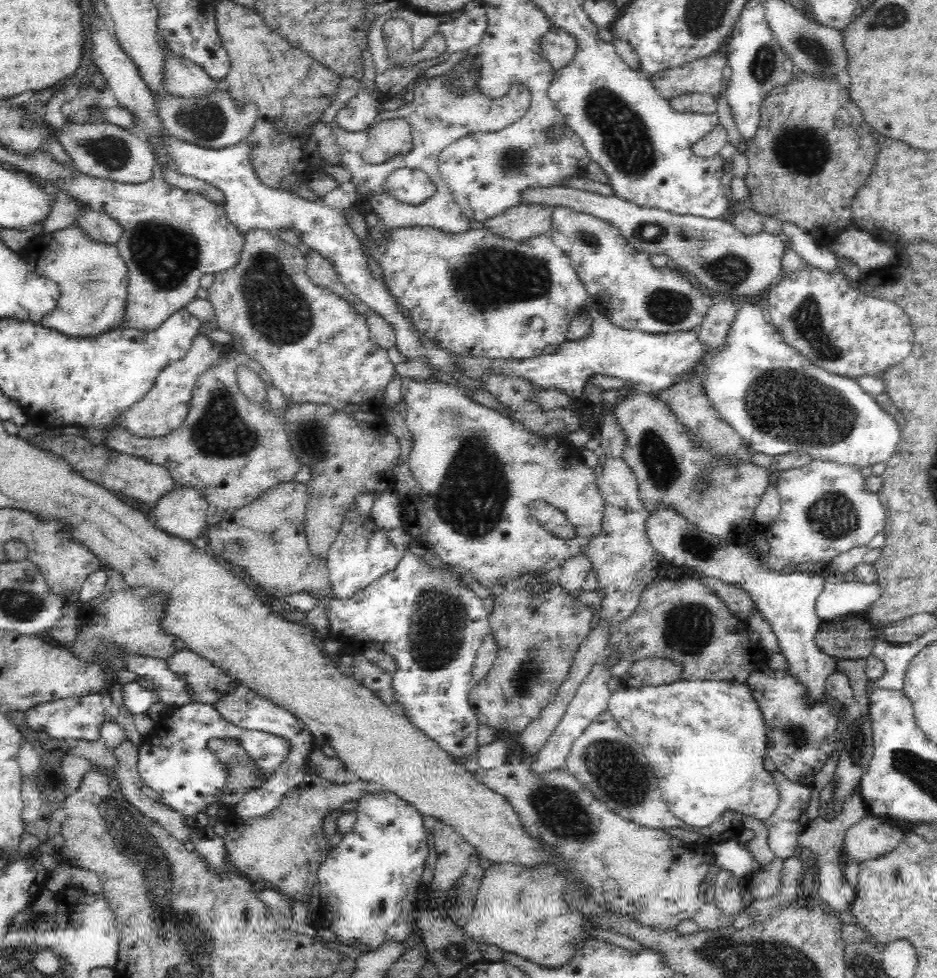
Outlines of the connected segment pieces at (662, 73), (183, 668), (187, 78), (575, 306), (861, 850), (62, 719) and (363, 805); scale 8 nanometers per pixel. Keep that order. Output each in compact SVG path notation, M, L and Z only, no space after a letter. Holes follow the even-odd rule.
M716 51L692 62L659 70L648 77L656 94L667 101L691 92L710 93L715 98L722 86L722 70L726 63L722 53Z
M187 647L175 650L174 656L166 662L193 691L195 702L214 704L237 690L238 683L226 672Z
M158 34L155 39L163 52L162 88L168 93L187 97L200 95L215 87L217 81L212 80L200 66L168 49L166 41Z
M417 227L396 230L382 247L372 247L369 234L364 243L365 250L382 268L387 290L408 310L418 333L454 358L526 360L540 356L548 346L567 341L571 320L589 303L587 290L572 268L569 256L554 245L548 234L516 243L497 238L486 228L449 234L431 227ZM536 318L544 321L541 331L536 330Z
M866 810L862 815L862 819L856 822L854 826L850 826L846 835L844 835L843 852L848 859L858 862L873 859L888 854L888 851L894 850L898 841L903 837L903 833L894 822L885 822L877 818L874 813Z
M92 694L82 697L69 697L53 702L38 704L26 713L26 722L34 730L42 730L52 738L64 738L68 742L66 746L78 740L95 742L99 740L101 726L104 722L114 722L119 715L119 708L112 701L111 696L104 694Z
M388 791L368 793L357 801L356 823L344 833L342 842L332 849L317 870L317 881L308 902L310 923L314 927L332 930L334 938L340 944L357 950L362 955L378 950L386 942L407 944L409 947L405 950L411 952L420 947L421 942L414 939L406 896L414 892L414 886L420 886L424 864L430 852L423 817L413 806Z

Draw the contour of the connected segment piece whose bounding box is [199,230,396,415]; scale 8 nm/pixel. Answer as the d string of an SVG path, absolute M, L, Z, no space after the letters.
M256 230L248 235L242 235L245 238L244 250L240 256L240 263L230 271L219 273L215 276L214 282L207 288L207 301L212 305L213 316L206 322L201 323L199 336L207 337L212 330L222 330L222 332L229 332L232 338L236 340L241 350L248 356L251 356L256 362L260 363L264 369L268 371L272 384L274 387L280 389L286 400L290 403L299 402L313 402L317 405L327 404L333 406L338 411L343 411L347 415L354 414L354 412L372 412L380 410L384 404L384 396L386 396L386 388L390 384L396 374L396 365L392 364L388 357L386 349L381 348L378 344L373 344L370 339L370 327L366 321L365 313L361 314L356 311L352 304L346 299L340 298L327 288L316 286L307 276L306 257L296 250L282 242L272 239L271 232Z

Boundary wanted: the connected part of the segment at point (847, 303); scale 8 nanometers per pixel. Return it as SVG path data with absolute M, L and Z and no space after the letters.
M810 265L785 274L768 290L770 320L784 344L822 370L858 380L864 376L881 376L888 368L904 362L913 352L915 335L911 316L895 302L867 295L850 283L848 276L839 268L824 272Z

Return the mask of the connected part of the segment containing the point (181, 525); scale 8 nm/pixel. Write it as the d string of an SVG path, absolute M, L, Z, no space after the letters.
M176 486L160 498L151 517L168 536L191 543L206 533L208 508L200 490Z

